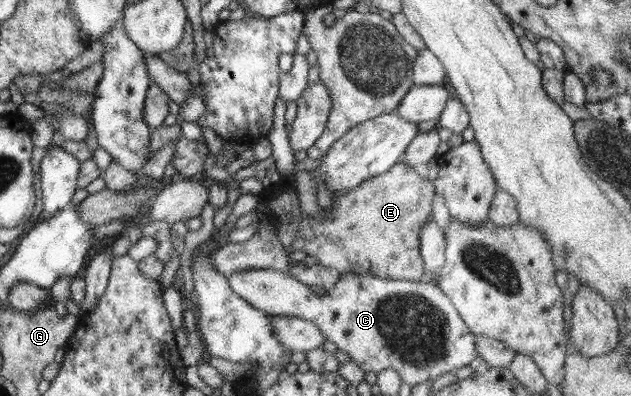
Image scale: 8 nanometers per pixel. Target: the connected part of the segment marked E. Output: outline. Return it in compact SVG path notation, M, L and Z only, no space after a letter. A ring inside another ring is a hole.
M397 162L385 174L364 181L354 190L340 194L333 194L333 201L329 209L323 209L322 222L310 218L300 209L299 193L297 187L286 184L283 180L269 189L265 196L267 207L263 210L265 219L275 226L277 240L285 252L291 254L303 250L306 256L317 259L319 265L328 269L335 269L344 276L353 274L372 274L379 278L395 280L410 280L419 282L424 280L427 272L421 259L421 229L433 220L433 200L436 196L434 182L416 174L414 168Z

